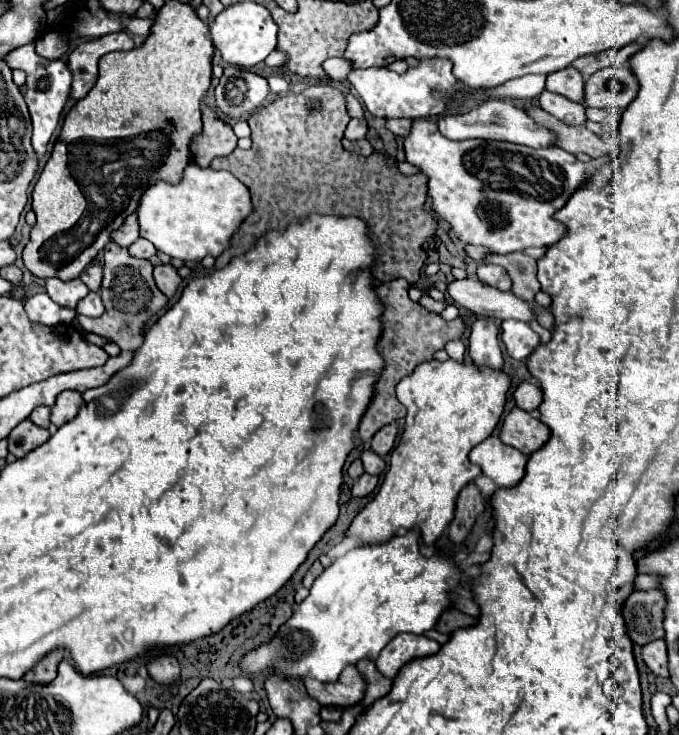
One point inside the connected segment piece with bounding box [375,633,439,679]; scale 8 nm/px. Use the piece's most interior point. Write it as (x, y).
(405, 647)

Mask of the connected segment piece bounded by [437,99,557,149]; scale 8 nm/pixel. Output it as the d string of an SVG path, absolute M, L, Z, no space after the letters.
M487 99L477 109L469 111L469 113L445 115L445 117L439 117L437 123L439 123L441 133L455 141L493 139L493 141L509 141L509 143L517 143L517 145L527 145L531 149L547 149L547 147L557 145L557 135L551 129L535 123L527 115L525 109L521 109L513 101L505 101L505 99Z

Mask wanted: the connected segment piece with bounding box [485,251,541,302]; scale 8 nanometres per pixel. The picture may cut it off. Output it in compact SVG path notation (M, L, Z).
M523 251L507 253L507 255L489 255L485 263L497 263L507 269L513 279L513 293L525 301L534 302L541 285L537 281L537 261L527 257Z

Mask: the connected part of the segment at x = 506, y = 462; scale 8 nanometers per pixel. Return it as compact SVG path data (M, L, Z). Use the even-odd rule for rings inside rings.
M495 435L487 437L477 447L473 447L469 457L501 489L517 485L525 475L527 457L521 451L503 445L501 439Z

